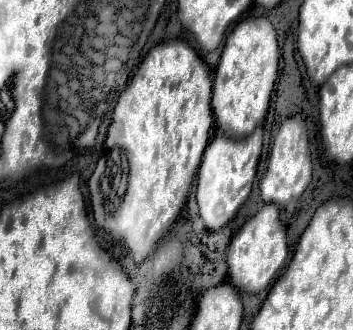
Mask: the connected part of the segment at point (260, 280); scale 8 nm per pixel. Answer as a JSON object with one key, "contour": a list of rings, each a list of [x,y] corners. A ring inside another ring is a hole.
{"contour":[[[264,205],[252,219],[248,219],[240,231],[232,237],[228,247],[228,277],[234,287],[248,293],[260,293],[268,289],[280,275],[284,261],[288,255],[288,239],[286,227],[280,221],[280,213],[276,205]]]}

